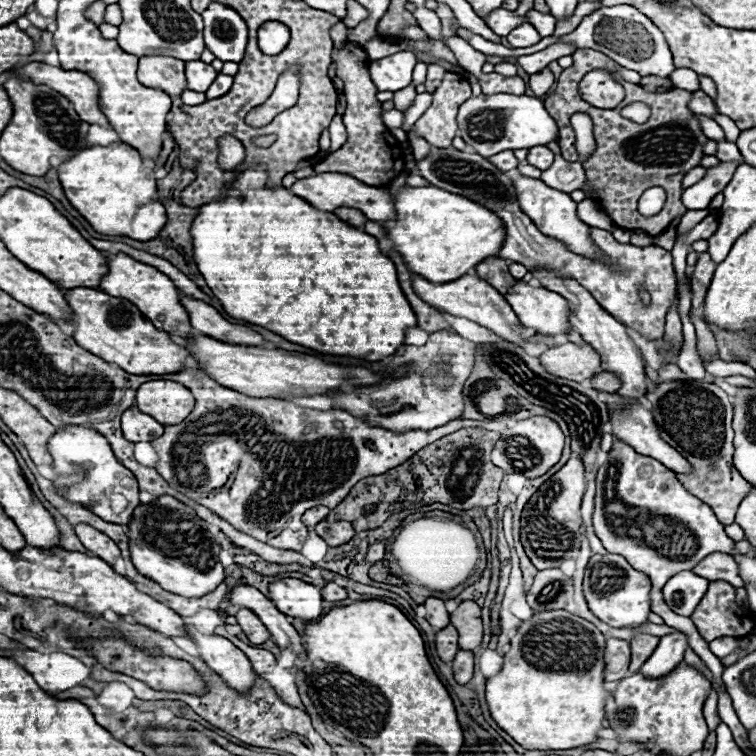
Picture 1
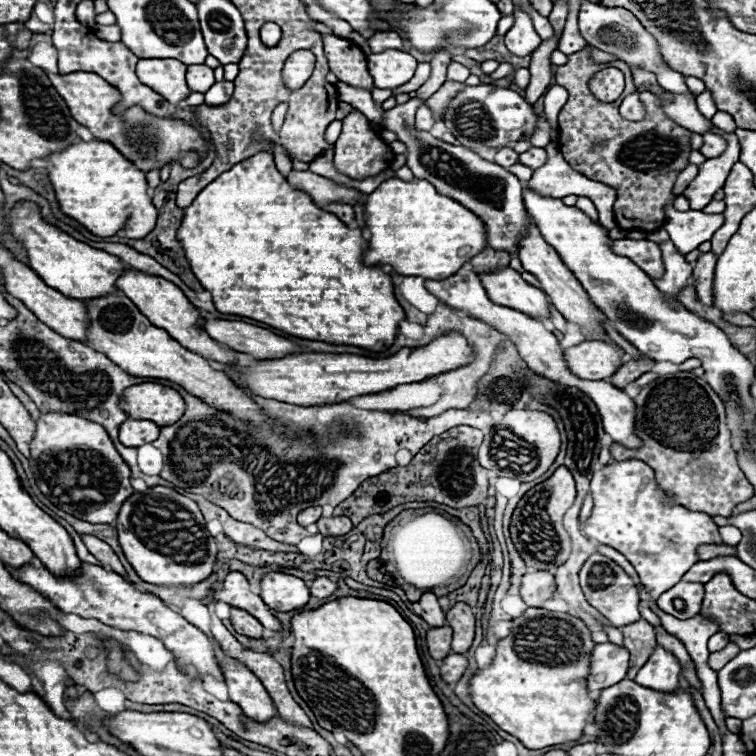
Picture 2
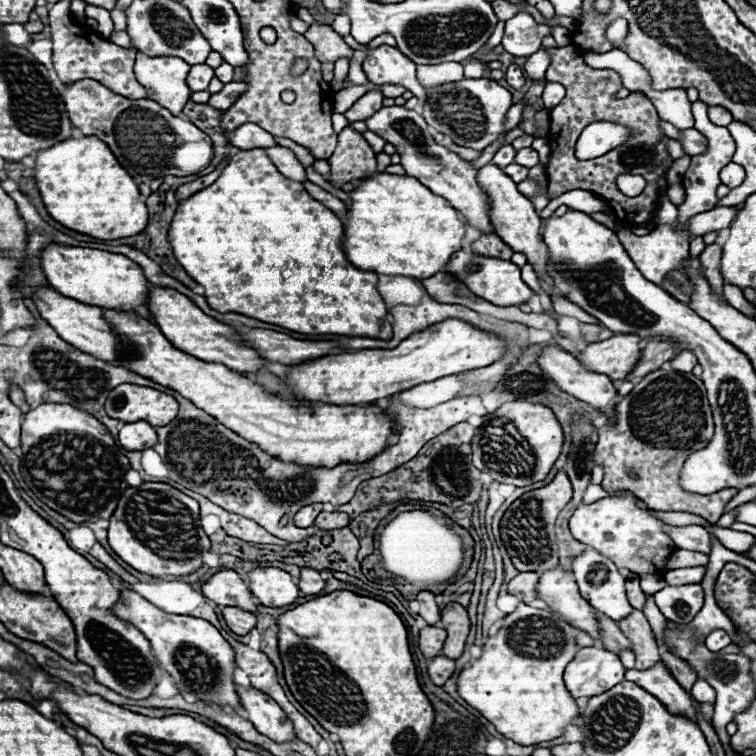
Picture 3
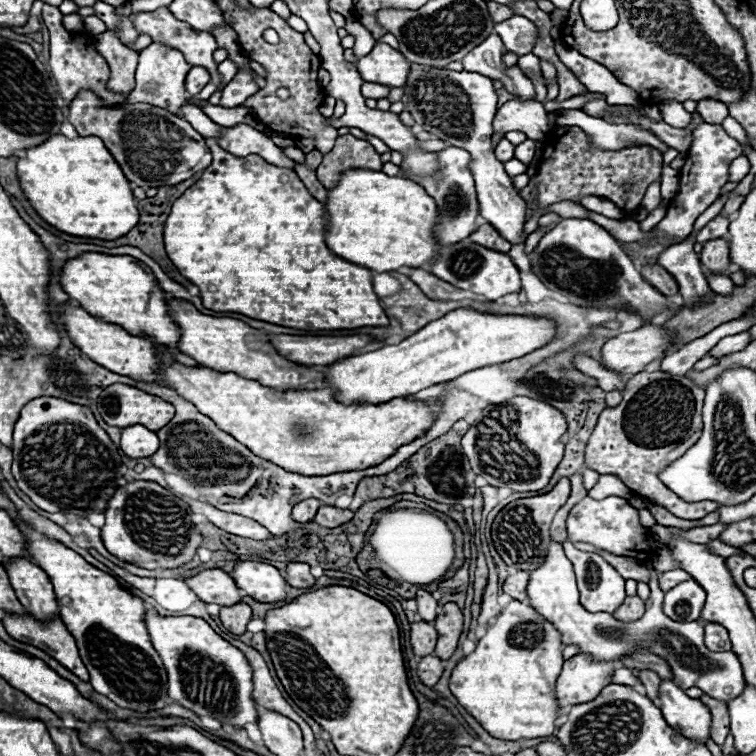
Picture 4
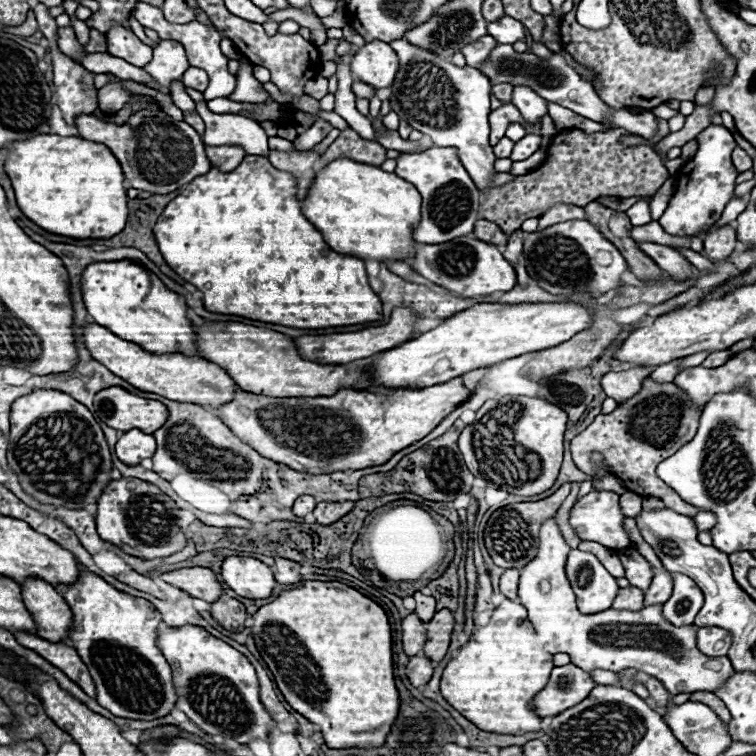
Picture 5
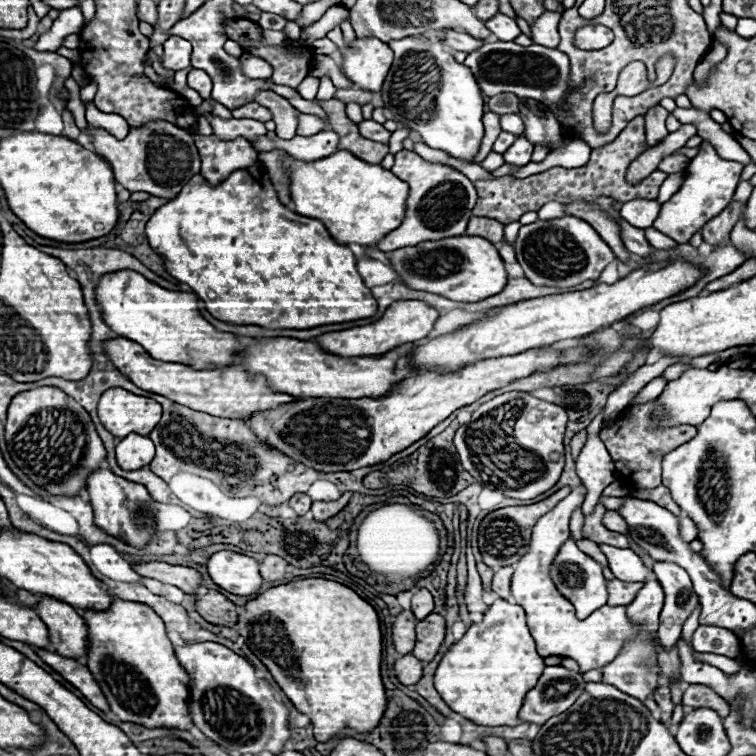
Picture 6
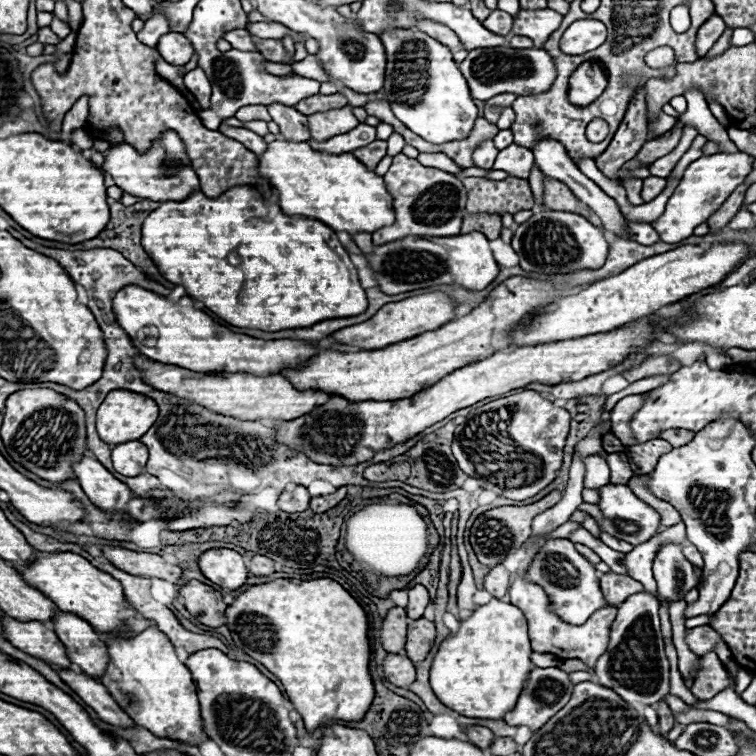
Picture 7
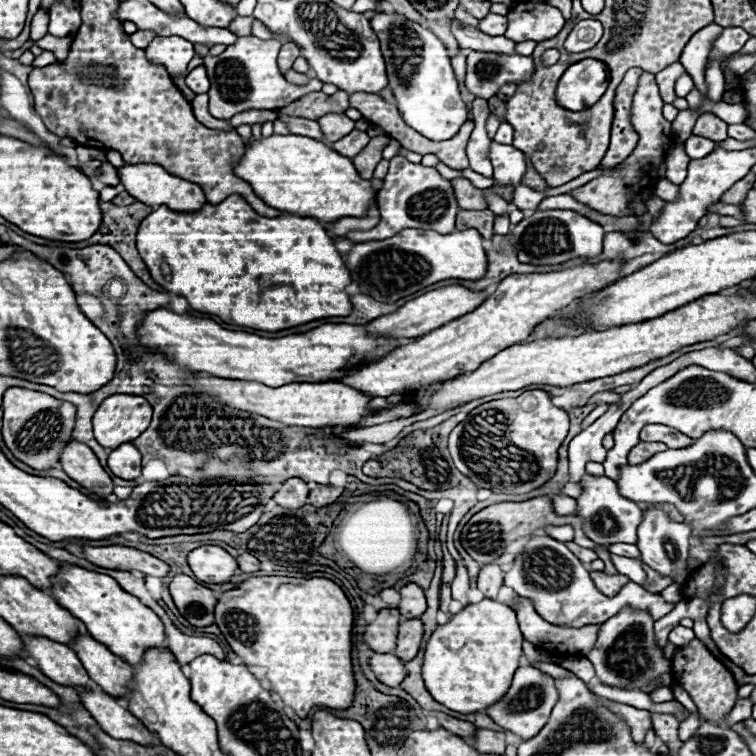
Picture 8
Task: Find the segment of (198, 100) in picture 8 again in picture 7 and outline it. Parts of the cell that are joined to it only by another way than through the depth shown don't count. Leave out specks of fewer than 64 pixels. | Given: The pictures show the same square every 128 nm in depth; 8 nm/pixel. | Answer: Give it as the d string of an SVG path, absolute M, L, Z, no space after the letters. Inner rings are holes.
M222 122L220 128L218 128L218 132L226 134L228 138L234 138L234 140L242 142L242 144L244 144L248 150L252 150L254 154L260 154L260 152L266 150L266 142L262 140L262 136L258 136L258 134L246 130L246 128L234 128L234 126L228 126L228 124Z

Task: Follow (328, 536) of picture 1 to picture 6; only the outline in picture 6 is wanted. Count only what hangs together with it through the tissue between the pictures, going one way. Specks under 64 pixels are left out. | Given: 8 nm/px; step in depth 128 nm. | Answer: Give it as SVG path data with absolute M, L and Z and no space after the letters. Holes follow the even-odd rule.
M344 492L338 500L332 500L332 502L312 502L310 510L316 520L326 520L326 518L338 514L348 504L350 498L352 498L352 492Z

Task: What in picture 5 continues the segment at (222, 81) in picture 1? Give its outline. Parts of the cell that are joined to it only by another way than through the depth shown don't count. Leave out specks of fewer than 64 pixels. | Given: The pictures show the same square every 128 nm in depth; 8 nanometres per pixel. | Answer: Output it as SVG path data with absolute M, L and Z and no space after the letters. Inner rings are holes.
M242 60L242 68L236 74L236 78L238 78L238 84L236 84L236 90L230 94L230 100L234 100L234 102L254 102L254 104L262 104L262 102L268 100L270 94L252 76L248 62Z

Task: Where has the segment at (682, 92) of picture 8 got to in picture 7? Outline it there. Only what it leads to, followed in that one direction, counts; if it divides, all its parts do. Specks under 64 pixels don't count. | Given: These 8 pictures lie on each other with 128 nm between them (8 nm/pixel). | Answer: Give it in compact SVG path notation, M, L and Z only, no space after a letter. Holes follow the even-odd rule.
M690 88L690 92L684 92L684 98L688 100L688 110L684 114L680 114L678 118L684 124L692 124L708 140L718 142L722 152L738 152L734 142L730 142L726 128L710 114L702 92L698 92L698 88Z

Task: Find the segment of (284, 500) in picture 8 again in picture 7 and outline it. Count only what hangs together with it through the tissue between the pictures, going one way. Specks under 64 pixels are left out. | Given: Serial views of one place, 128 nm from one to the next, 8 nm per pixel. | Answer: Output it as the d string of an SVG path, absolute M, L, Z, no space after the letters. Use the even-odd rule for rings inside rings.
M296 484L292 490L284 490L278 498L278 506L284 512L304 512L308 508L310 494L304 486Z

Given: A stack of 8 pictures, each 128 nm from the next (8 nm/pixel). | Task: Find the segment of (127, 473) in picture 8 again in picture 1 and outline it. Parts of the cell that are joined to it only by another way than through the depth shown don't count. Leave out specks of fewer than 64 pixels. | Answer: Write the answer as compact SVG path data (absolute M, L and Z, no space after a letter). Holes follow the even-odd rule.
M132 406L122 414L122 432L124 432L126 440L130 440L130 442L154 440L154 438L162 436L164 426L160 422L156 422L152 416L142 414L136 406Z

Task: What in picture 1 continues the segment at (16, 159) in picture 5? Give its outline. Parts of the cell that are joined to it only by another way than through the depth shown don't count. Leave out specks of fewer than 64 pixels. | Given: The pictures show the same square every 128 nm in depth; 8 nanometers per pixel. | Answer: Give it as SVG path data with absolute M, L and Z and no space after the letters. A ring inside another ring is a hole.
M108 144L108 146L88 146L82 152L78 152L78 156L70 156L68 160L64 160L58 166L58 178L62 184L62 190L68 198L68 202L92 224L92 228L100 234L110 234L110 236L118 236L124 234L128 238L146 242L152 240L162 226L166 224L166 212L164 206L158 200L152 200L152 196L156 194L156 178L154 178L154 170L146 168L138 156L138 152L134 152L128 144Z

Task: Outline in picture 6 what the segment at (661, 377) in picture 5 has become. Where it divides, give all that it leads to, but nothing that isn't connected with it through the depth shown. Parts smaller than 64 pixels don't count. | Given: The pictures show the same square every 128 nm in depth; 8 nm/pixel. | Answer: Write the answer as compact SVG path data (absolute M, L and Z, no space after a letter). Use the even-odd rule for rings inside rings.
M654 378L652 382L648 382L648 384L638 392L638 396L634 396L634 398L630 400L628 408L632 408L632 406L640 406L640 404L646 404L646 402L652 402L654 398L660 396L660 392L662 392L664 386L666 386L666 380L662 380L662 378Z

